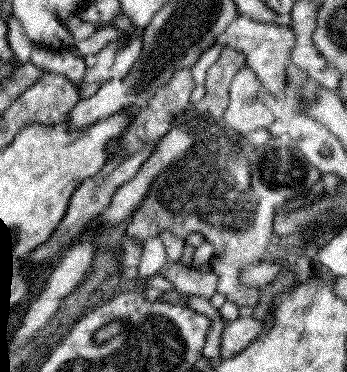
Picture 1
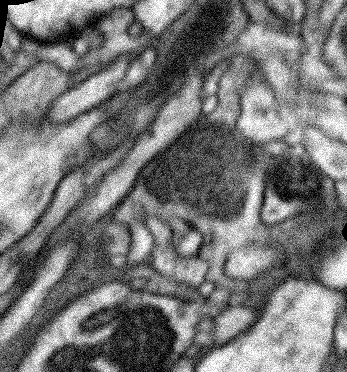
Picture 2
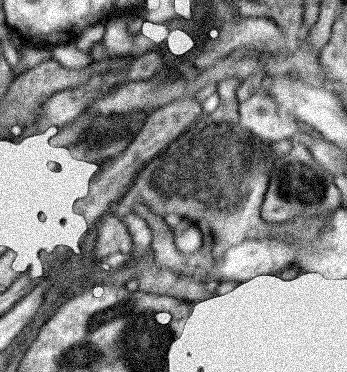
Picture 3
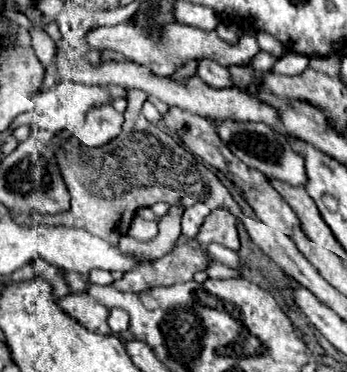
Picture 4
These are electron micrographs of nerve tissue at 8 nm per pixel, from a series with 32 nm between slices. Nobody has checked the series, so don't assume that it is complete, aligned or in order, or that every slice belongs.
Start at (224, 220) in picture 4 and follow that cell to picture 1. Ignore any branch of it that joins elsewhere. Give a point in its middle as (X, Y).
(132, 250)

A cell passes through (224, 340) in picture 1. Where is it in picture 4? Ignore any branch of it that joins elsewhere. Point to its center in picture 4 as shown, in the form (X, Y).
(91, 316)

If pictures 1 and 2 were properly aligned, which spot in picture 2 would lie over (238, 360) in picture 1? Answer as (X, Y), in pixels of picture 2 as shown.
(226, 350)

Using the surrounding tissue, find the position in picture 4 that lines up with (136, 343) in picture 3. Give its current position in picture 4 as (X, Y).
(194, 334)

